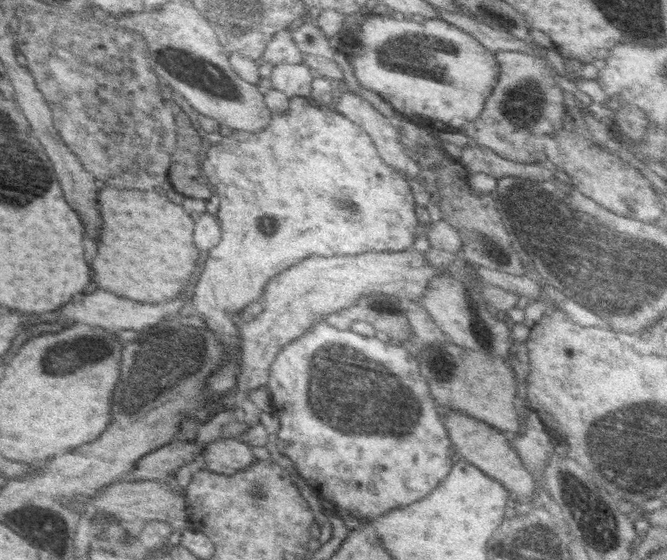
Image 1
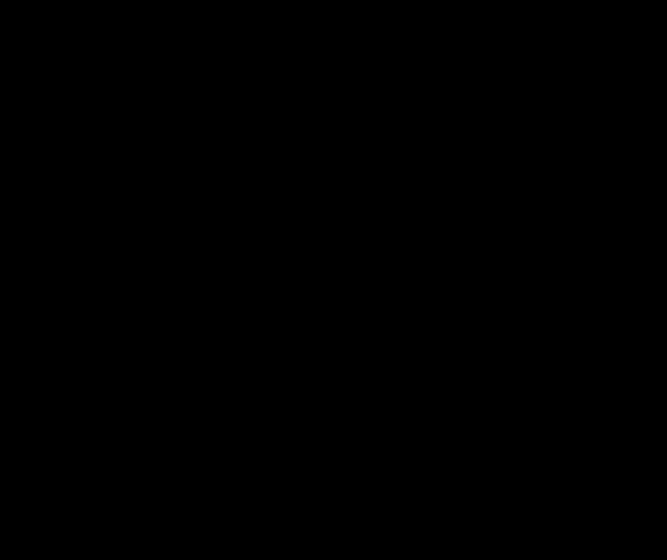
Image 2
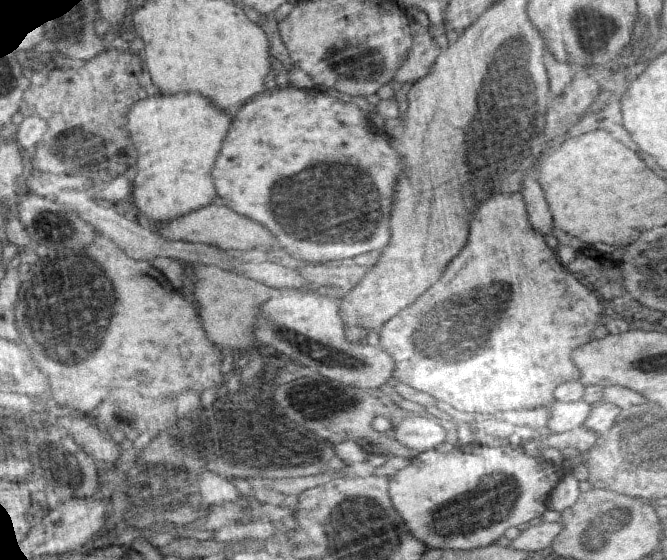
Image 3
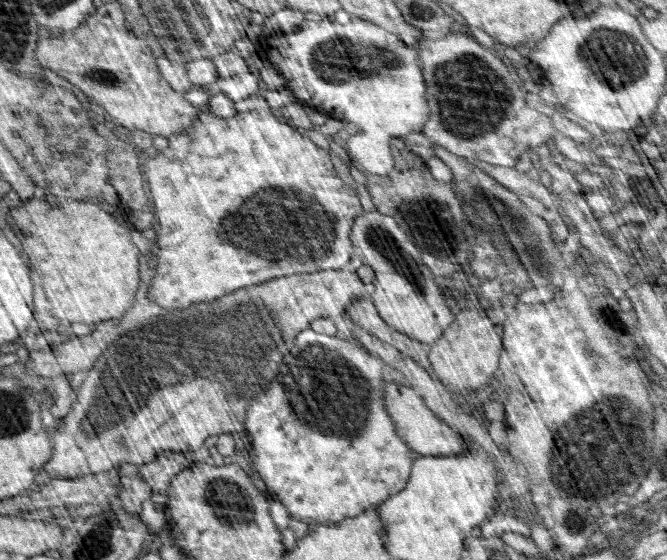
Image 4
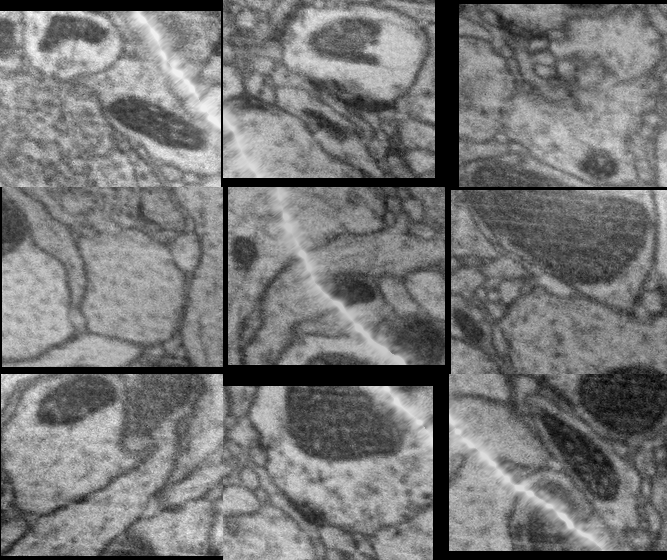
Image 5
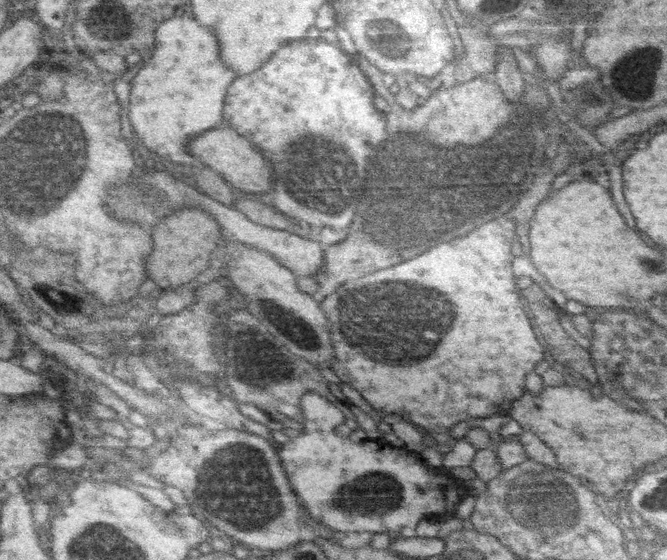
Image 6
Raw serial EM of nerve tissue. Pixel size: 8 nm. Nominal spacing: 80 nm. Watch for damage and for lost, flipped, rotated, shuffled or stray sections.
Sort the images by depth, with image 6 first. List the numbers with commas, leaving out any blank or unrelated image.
6, 4, 3, 1, 5

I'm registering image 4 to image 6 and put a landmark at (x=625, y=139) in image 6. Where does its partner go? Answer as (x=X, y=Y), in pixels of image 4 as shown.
(x=19, y=358)

